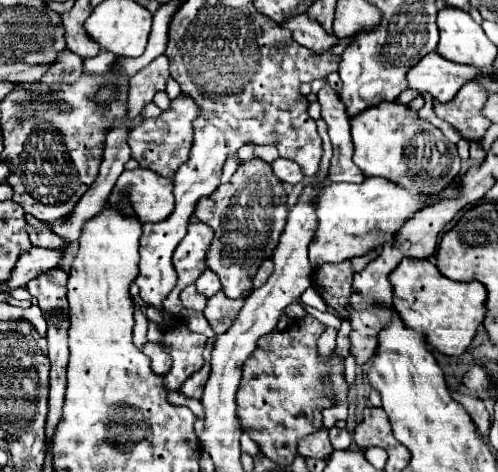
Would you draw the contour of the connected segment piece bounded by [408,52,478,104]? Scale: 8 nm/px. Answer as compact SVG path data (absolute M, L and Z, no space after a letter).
M430 52L408 70L408 88L416 90L418 94L430 94L432 100L444 104L456 96L462 84L474 80L476 76L476 68L450 62L438 52Z

